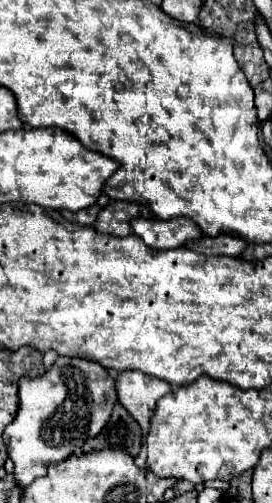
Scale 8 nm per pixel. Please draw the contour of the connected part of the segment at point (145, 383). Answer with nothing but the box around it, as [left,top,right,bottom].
[115,370,171,470]

